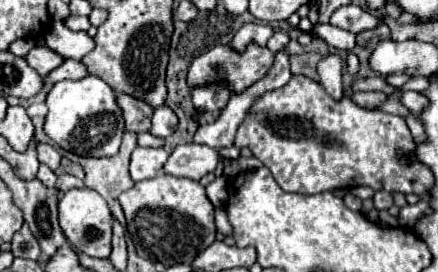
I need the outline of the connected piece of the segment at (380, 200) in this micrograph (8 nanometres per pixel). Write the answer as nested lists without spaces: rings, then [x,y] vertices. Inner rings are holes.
[[[381,189],[381,191],[375,191],[373,201],[375,201],[375,209],[389,209],[393,205],[393,195]]]

